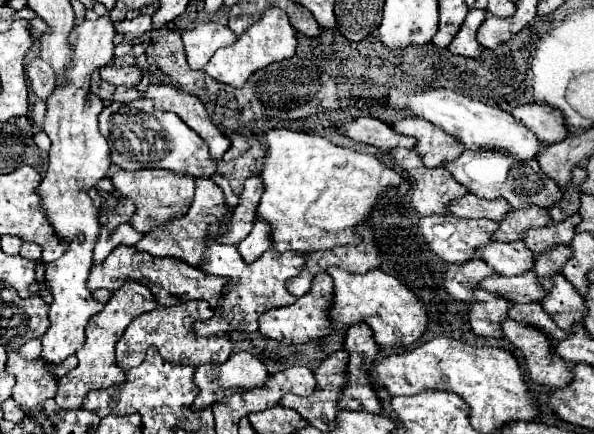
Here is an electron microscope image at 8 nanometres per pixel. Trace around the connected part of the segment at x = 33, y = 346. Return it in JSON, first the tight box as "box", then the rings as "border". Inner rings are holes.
{"box":[19,339,42,360],"border":[[[32,339],[25,343],[19,350],[19,354],[27,360],[34,360],[40,356],[42,350],[41,339]]]}

